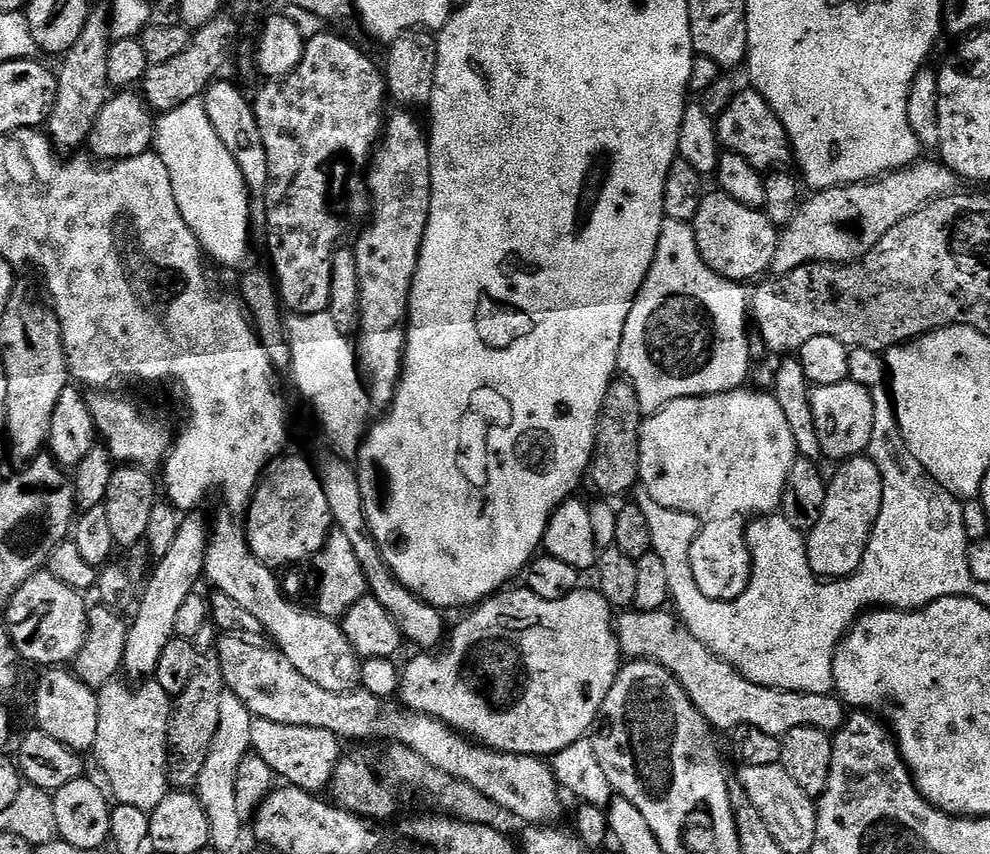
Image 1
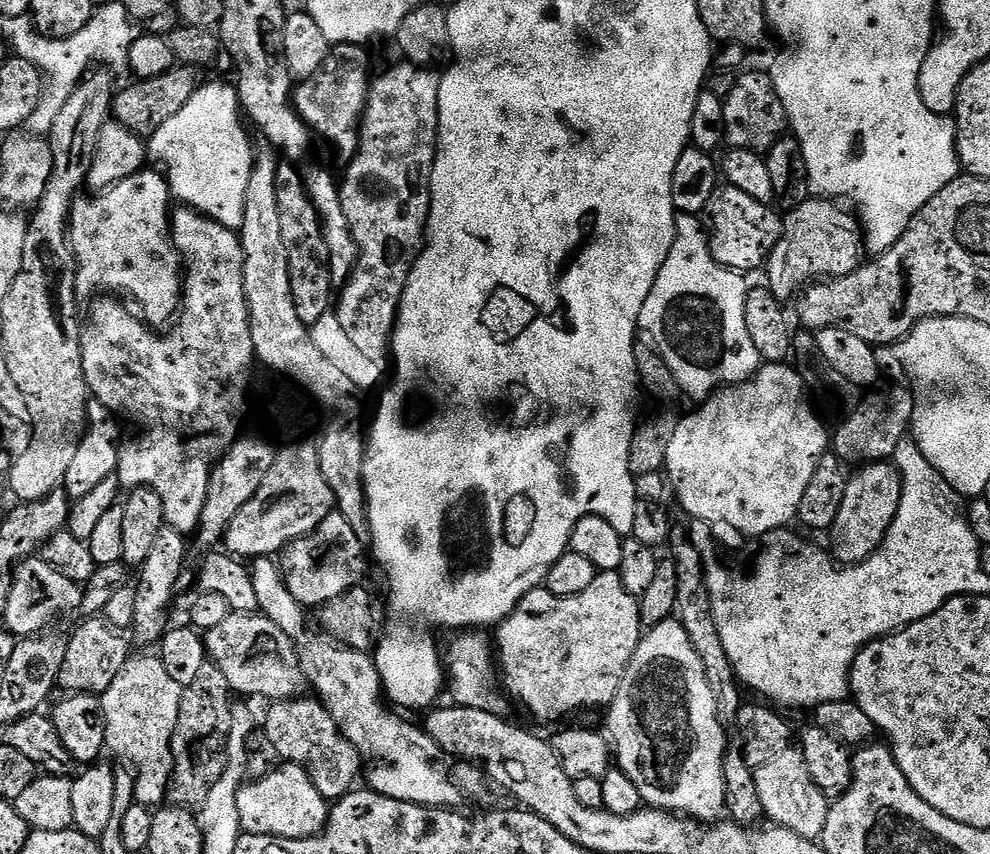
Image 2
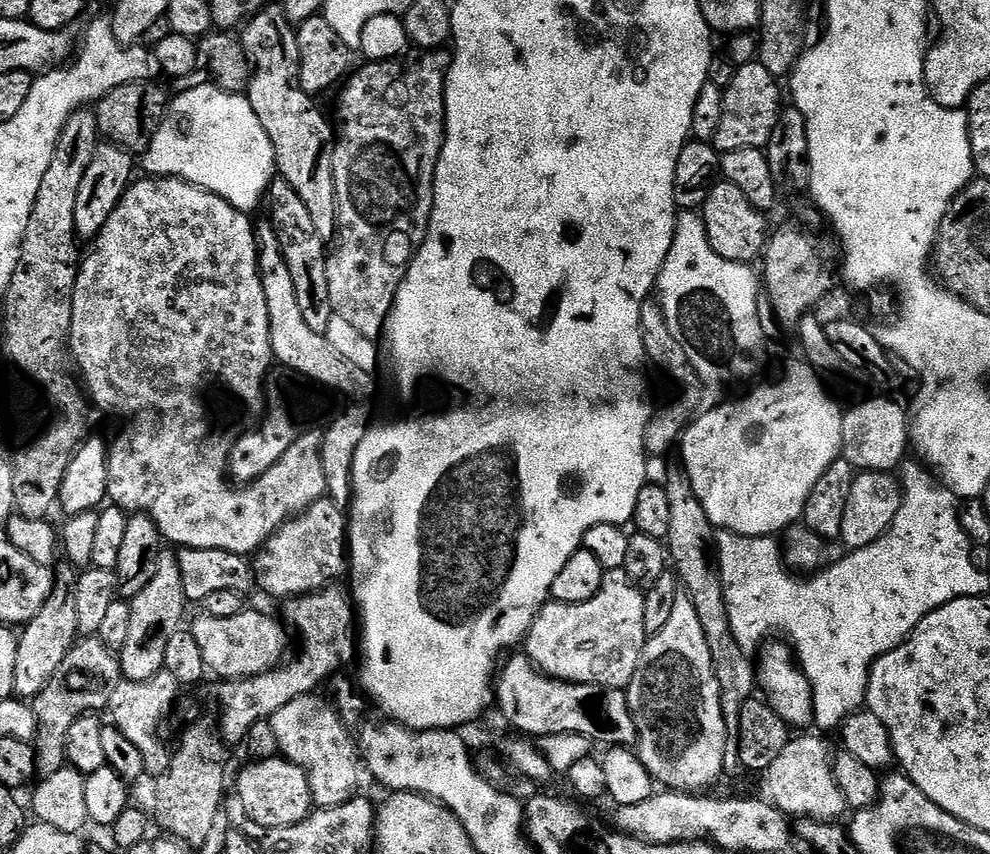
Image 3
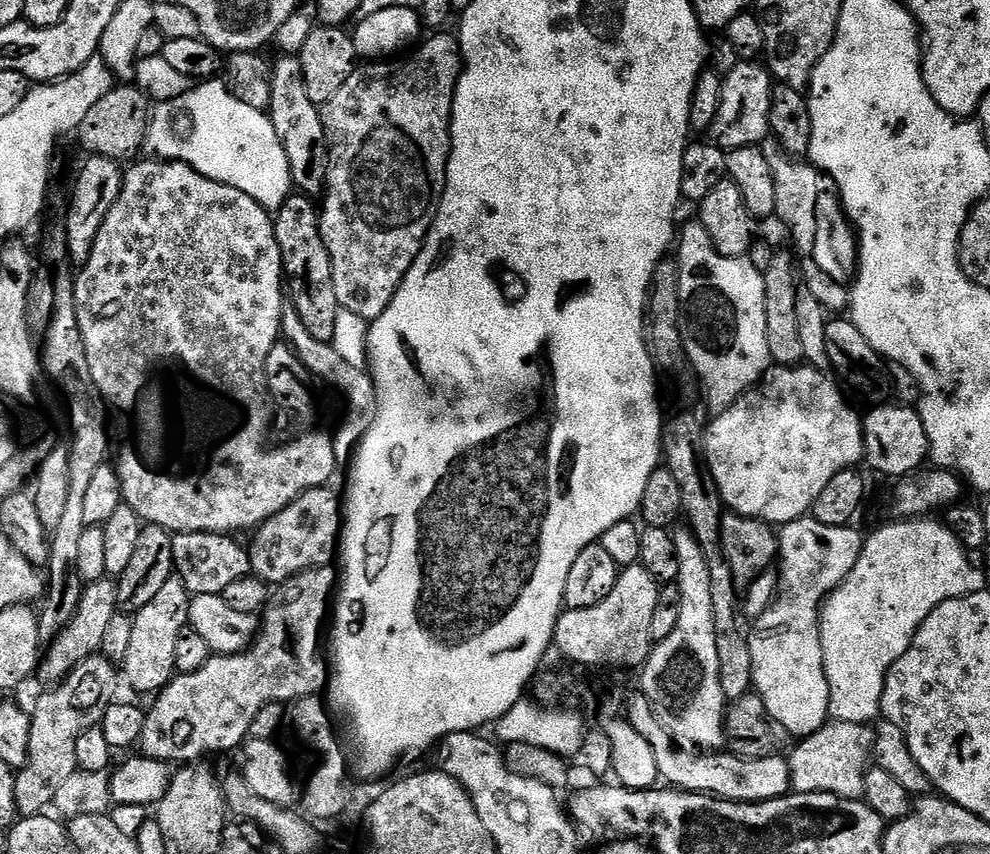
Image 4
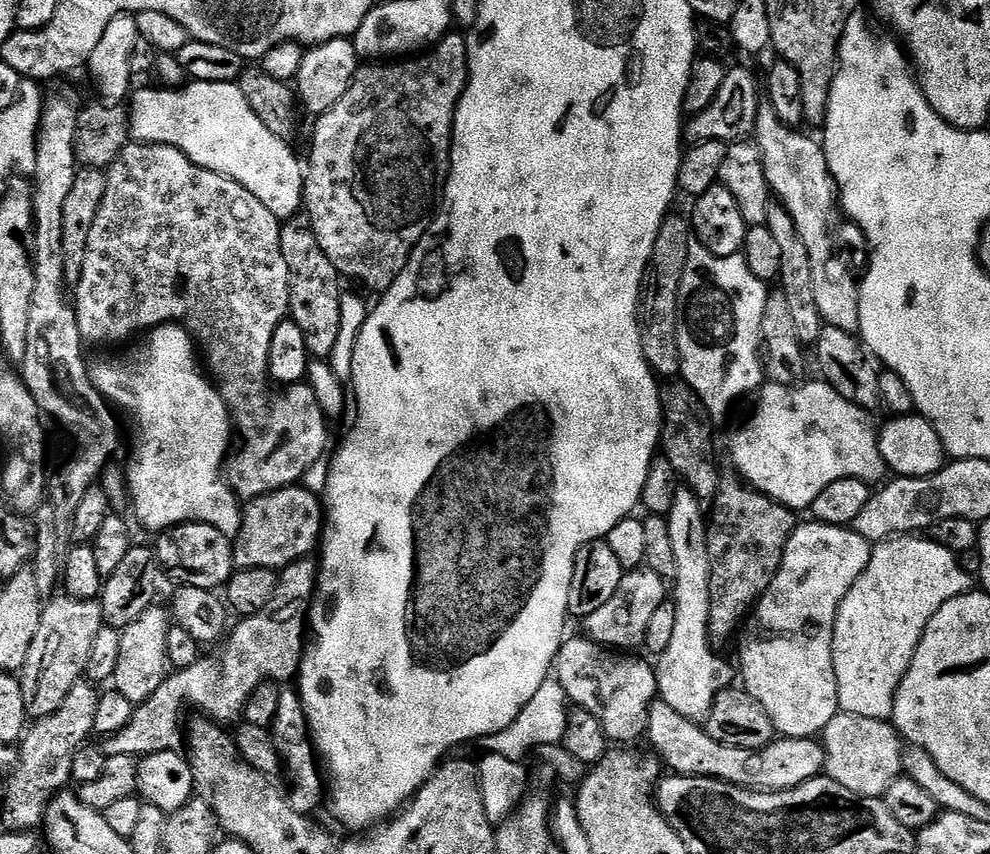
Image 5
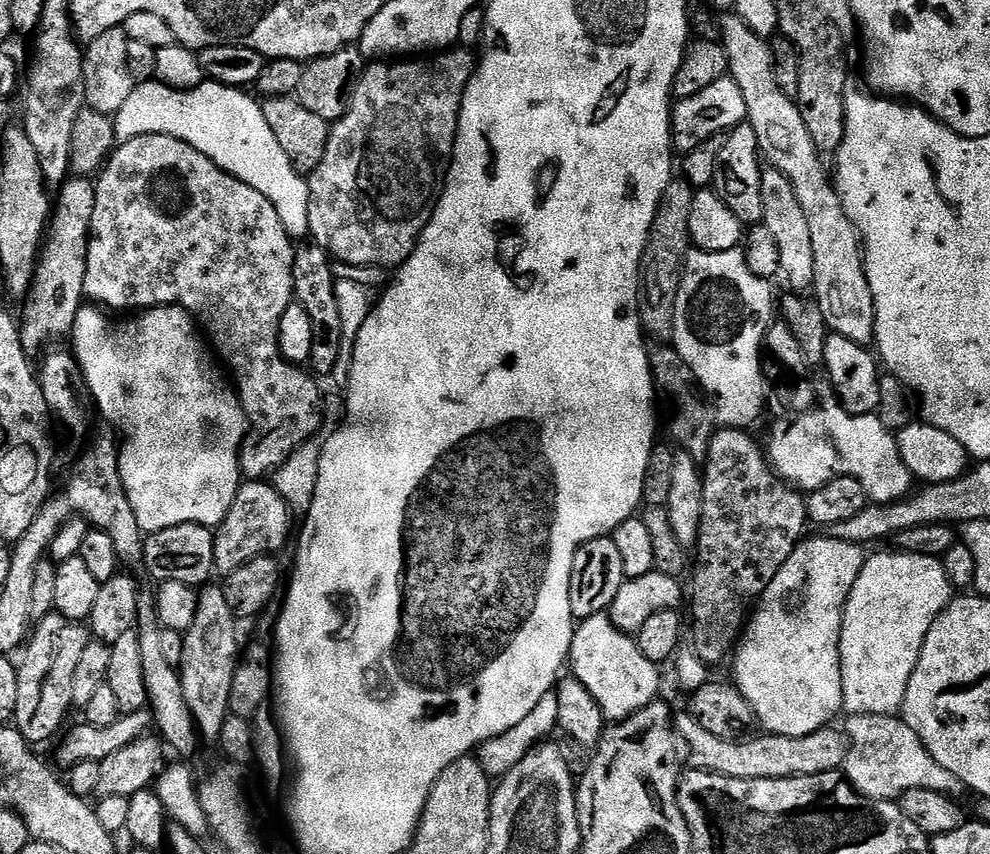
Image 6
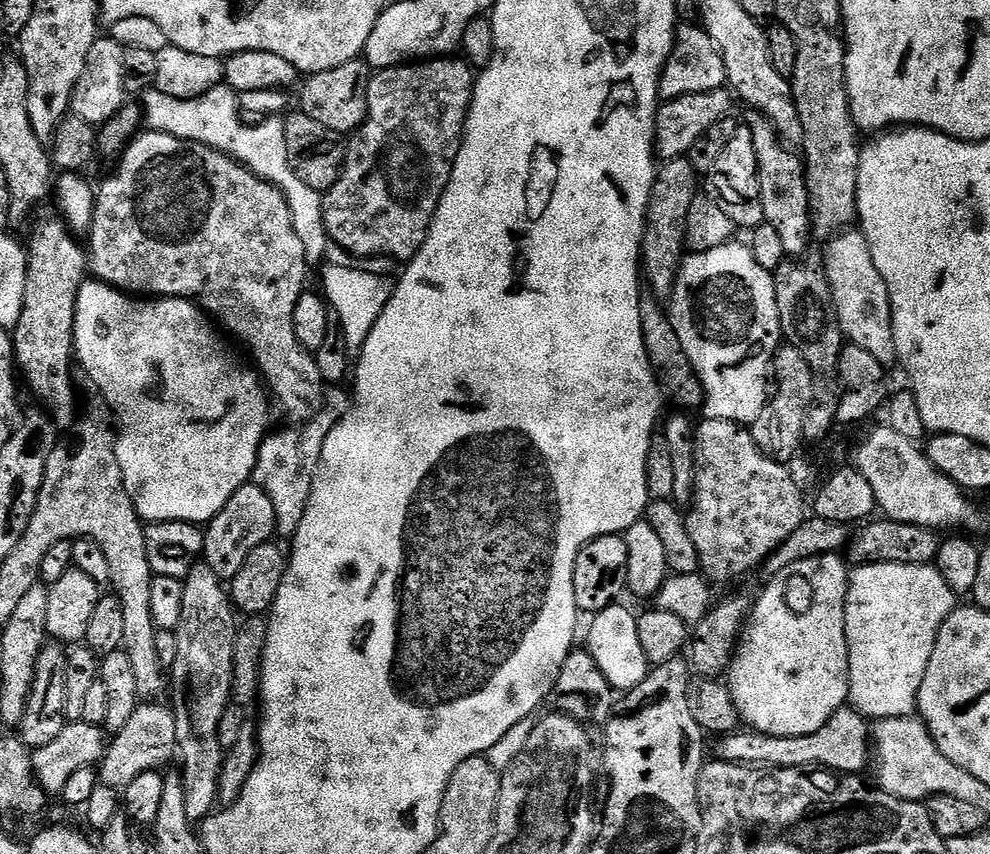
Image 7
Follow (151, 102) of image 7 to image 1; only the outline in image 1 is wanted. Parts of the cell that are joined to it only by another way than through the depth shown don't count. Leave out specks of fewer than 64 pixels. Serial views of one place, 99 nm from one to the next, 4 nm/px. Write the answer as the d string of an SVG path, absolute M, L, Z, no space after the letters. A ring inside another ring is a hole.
M200 100L186 102L155 121L154 151L166 162L178 210L182 210L186 226L200 239L205 253L228 268L246 263L250 233L248 188L238 162L226 150Z

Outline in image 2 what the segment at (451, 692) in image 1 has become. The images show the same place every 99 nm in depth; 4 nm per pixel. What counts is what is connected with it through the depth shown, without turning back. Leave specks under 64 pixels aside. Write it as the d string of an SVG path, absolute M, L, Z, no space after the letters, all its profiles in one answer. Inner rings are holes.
M597 571L594 582L582 590L582 594L570 594L569 596L559 596L549 592L547 587L541 586L534 591L528 592L516 603L516 608L505 620L498 625L495 647L498 649L498 664L502 669L502 688L513 701L517 700L520 704L525 704L534 715L540 720L560 720L563 716L571 714L575 708L596 708L599 704L603 706L611 705L614 694L618 694L618 686L624 677L624 671L628 668L630 658L634 658L634 650L640 644L642 635L642 625L640 623L640 606L637 597L631 596L622 582L619 571L602 572Z

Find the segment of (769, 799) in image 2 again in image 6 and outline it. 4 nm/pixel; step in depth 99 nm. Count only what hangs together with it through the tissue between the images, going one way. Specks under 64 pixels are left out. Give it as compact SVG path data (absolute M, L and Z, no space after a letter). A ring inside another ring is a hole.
M858 714L848 716L845 721L842 732L846 737L846 751L842 772L857 792L872 800L894 801L899 801L906 790L915 788L947 792L953 798L965 795L964 783L934 762L930 750L922 746L918 734L914 734L899 715Z

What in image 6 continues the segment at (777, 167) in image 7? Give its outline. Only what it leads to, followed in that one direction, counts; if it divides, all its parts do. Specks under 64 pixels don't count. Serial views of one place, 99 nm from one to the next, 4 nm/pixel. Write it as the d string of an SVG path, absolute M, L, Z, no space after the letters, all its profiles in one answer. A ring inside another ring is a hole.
M771 166L762 167L762 224L771 231L778 246L781 263L779 275L789 284L796 294L808 294L816 283L814 274L814 242L810 239L810 222L806 222L806 210L798 202L794 186L782 170Z

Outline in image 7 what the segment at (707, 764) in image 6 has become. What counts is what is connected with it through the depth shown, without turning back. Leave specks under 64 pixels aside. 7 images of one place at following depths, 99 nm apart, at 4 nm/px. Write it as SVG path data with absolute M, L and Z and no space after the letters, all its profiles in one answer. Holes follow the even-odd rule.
M839 708L814 734L801 736L763 736L760 732L737 730L721 739L715 755L721 760L745 766L774 768L802 768L811 770L817 766L841 774L860 774L870 764L870 724L855 708Z

